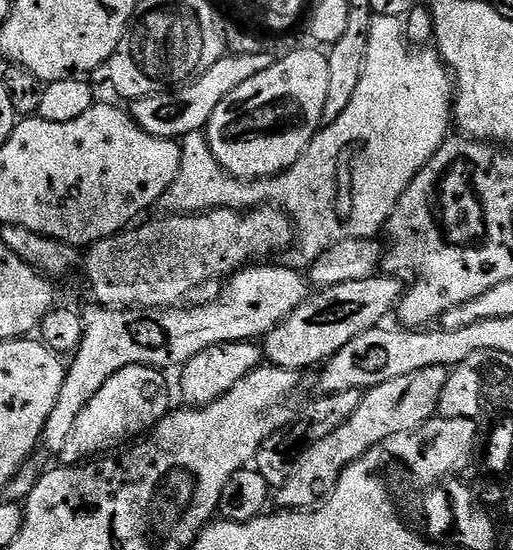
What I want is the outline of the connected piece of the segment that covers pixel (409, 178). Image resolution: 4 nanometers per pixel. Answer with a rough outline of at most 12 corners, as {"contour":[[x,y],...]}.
{"contour":[[373,16],[362,77],[287,171],[181,141],[173,214],[277,205],[308,270],[376,237],[454,123],[455,80]]}

